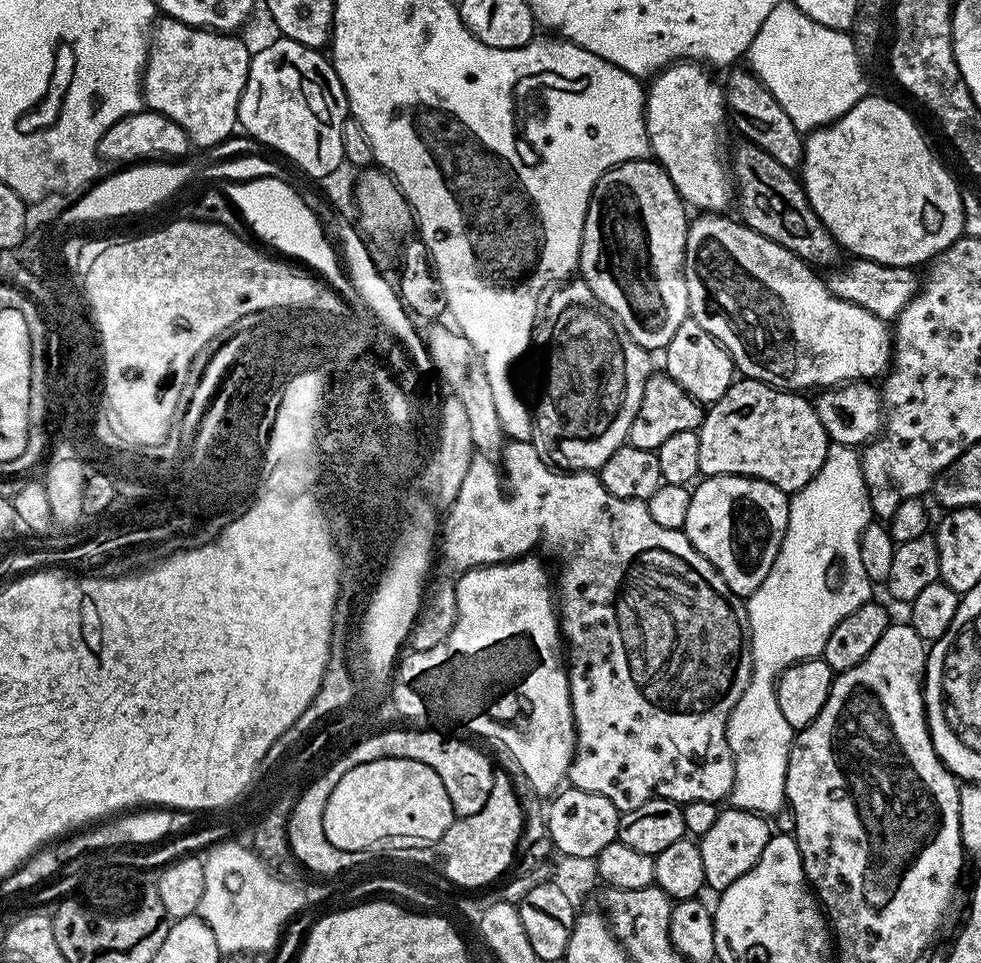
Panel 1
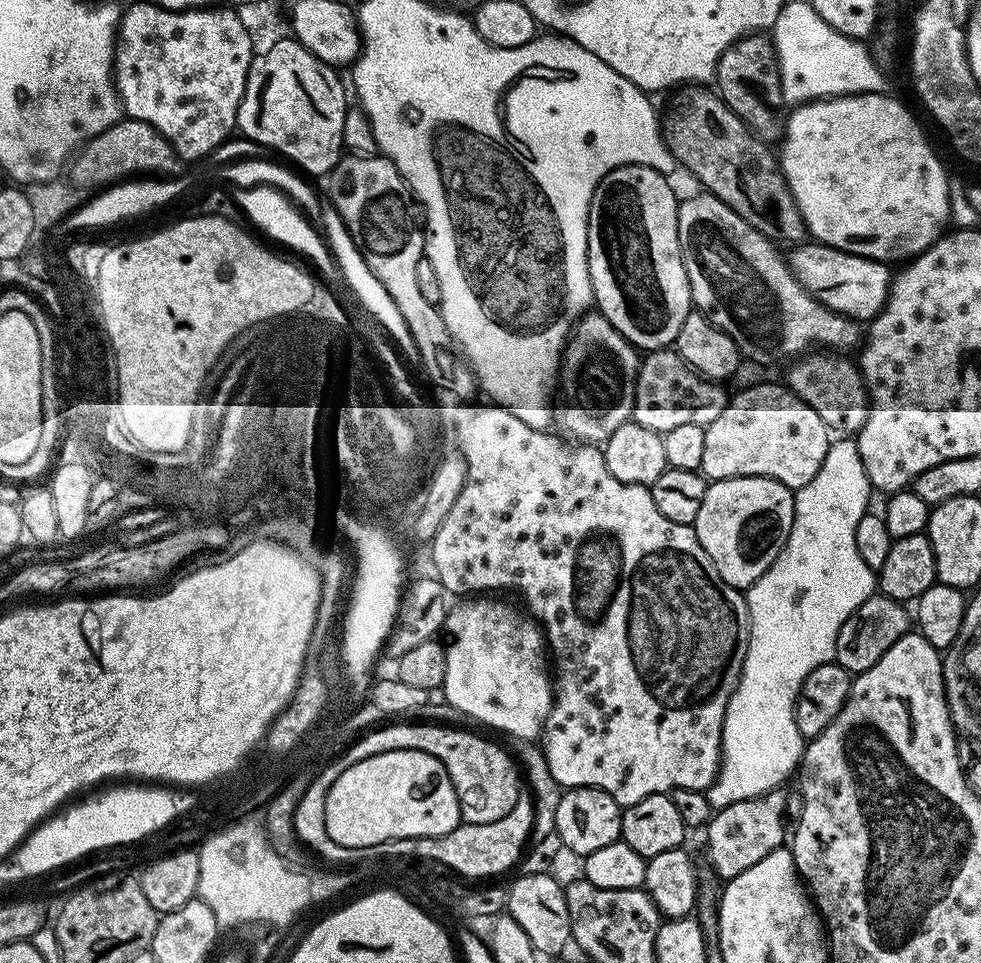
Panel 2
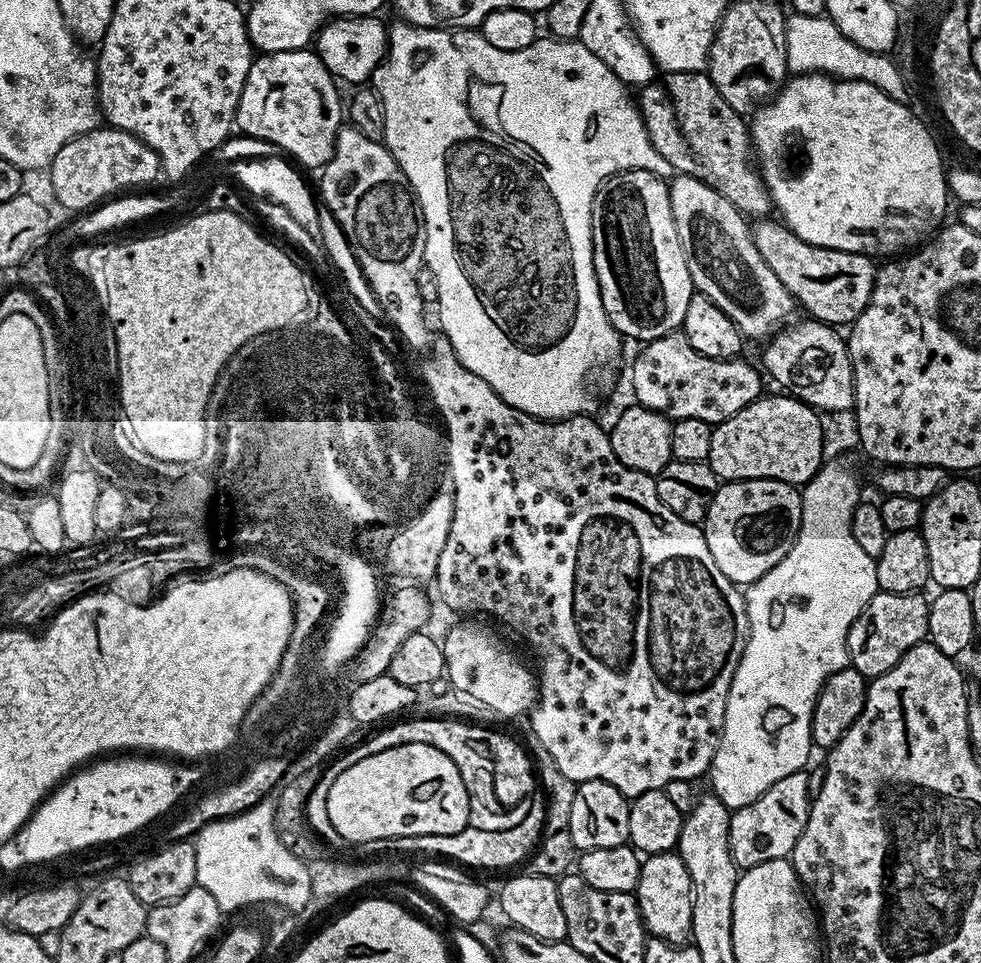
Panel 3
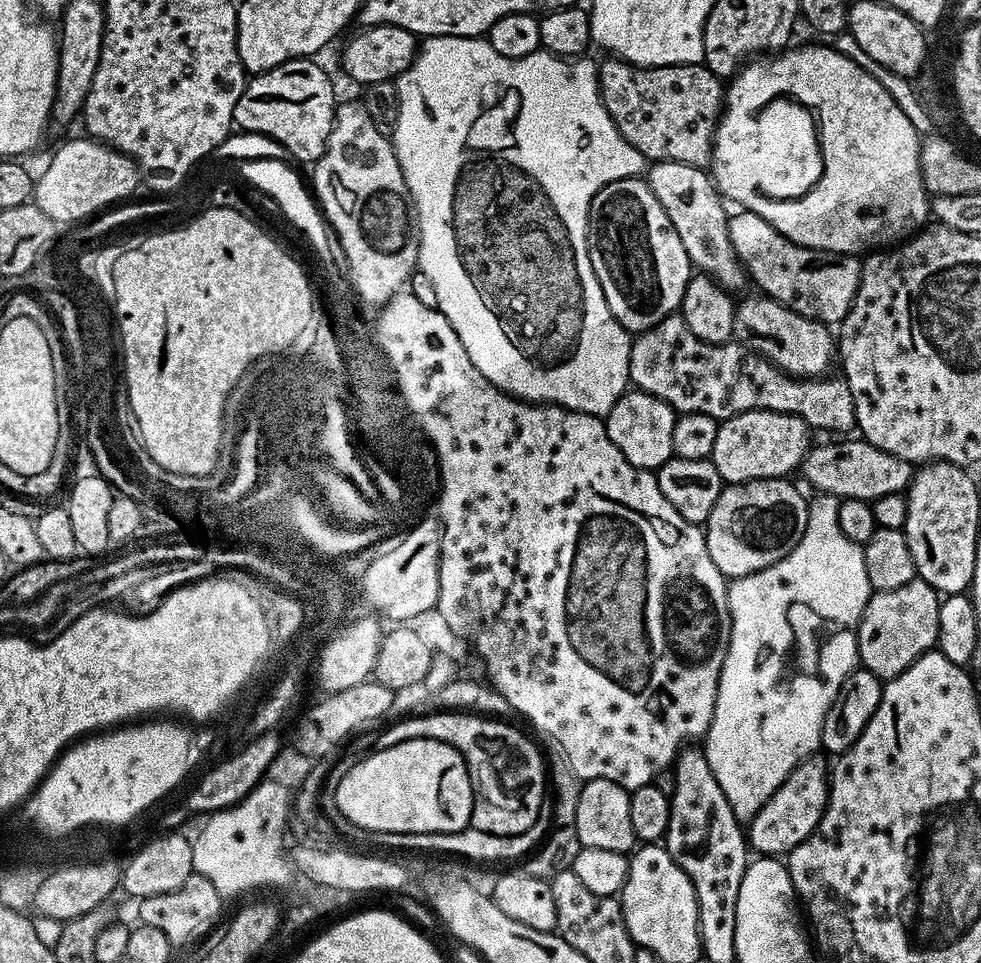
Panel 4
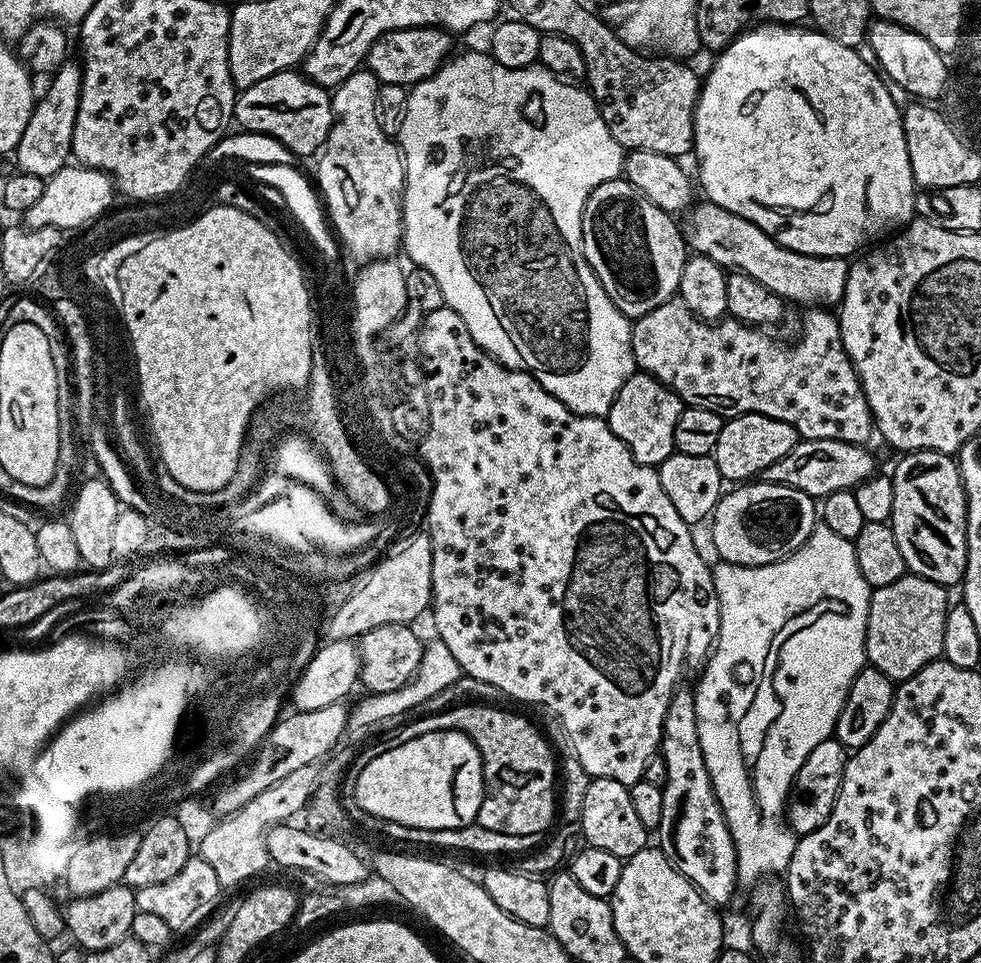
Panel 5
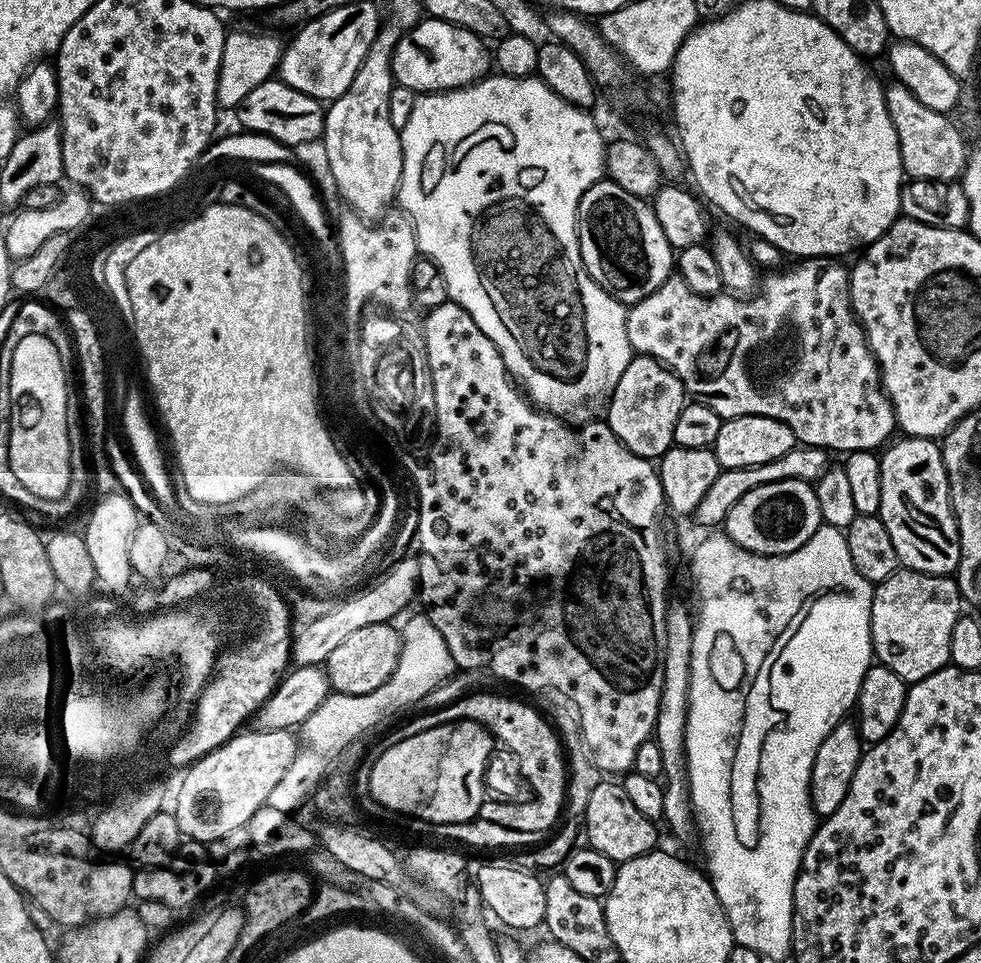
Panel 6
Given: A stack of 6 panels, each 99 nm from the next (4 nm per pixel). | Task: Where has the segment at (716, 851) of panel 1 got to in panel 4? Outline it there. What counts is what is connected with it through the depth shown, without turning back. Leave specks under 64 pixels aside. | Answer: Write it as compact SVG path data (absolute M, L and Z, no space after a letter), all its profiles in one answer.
M813 754L807 760L801 760L800 765L788 775L786 782L782 782L782 786L778 786L778 790L774 790L772 797L761 806L758 814L752 817L746 828L746 839L749 849L753 853L764 858L783 857L794 851L812 831L820 827L820 819L824 817L824 807L828 804L828 786L830 783L830 764L823 758L825 759L823 755Z

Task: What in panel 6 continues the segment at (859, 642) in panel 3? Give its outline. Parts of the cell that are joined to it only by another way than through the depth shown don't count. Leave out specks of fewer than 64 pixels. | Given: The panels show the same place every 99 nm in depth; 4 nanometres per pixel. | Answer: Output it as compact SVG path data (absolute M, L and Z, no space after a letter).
M897 570L872 589L872 650L875 659L885 664L898 678L914 685L922 678L930 678L950 664L950 633L954 622L962 615L960 587L952 576L935 576L911 570Z

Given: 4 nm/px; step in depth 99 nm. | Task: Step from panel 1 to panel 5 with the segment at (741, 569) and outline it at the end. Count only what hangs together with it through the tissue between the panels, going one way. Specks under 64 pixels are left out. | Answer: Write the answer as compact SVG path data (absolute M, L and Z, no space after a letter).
M744 482L733 492L725 491L717 502L710 517L712 524L712 544L716 547L719 559L726 564L745 564L753 568L763 564L773 564L775 560L782 560L797 552L810 538L813 528L818 524L818 504L815 499L802 490L794 490L790 486L770 484L767 482Z

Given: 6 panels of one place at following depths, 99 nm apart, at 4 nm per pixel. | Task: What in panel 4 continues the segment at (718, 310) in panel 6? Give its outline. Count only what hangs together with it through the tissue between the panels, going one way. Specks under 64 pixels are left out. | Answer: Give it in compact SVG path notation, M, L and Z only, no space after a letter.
M673 314L666 317L662 322L655 324L650 330L639 333L632 341L632 349L630 350L630 366L628 367L629 381L639 391L646 394L654 394L654 398L662 398L662 402L666 402L671 408L676 409L677 413L681 412L697 412L698 414L710 414L717 420L717 422L723 422L731 418L731 416L737 416L743 412L781 412L782 414L790 414L791 416L797 416L802 418L809 429L816 430L821 428L824 432L840 432L836 434L848 434L856 428L856 415L854 414L854 398L850 394L850 386L842 378L836 378L836 380L828 380L829 378L797 378L795 376L788 375L787 372L780 371L763 356L759 356L757 352L751 352L750 349L745 348L743 344L739 342L729 342L726 344L707 344L702 342L698 338L694 338L694 334L690 334L690 326L686 326L684 317L679 314Z

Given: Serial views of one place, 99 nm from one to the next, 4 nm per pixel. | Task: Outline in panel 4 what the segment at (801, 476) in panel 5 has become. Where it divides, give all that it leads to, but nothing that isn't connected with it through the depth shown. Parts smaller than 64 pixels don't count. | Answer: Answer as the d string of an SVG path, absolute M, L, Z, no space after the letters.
M840 438L837 444L820 444L809 447L804 453L804 461L798 469L799 475L804 475L804 480L810 487L816 488L817 493L826 496L835 496L849 500L850 498L858 498L859 500L867 500L869 502L882 498L882 494L894 494L895 492L904 492L908 485L912 483L914 475L914 464L911 460L903 460L894 454L886 454L886 450L878 450L878 446L874 446L870 442L866 442L863 438L855 438L856 440L848 440L852 438Z

